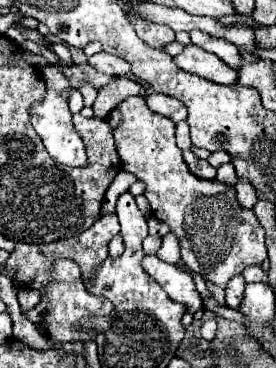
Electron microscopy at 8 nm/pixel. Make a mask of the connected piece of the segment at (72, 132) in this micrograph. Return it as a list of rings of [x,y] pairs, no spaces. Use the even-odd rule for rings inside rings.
[[[46,67],[42,71],[42,75],[48,79],[46,99],[32,105],[32,109],[30,109],[30,123],[34,125],[36,133],[44,141],[44,147],[46,147],[46,151],[50,153],[50,157],[54,161],[58,161],[62,165],[68,165],[68,167],[82,167],[82,165],[86,165],[86,149],[84,149],[84,143],[82,143],[80,135],[76,133],[76,129],[72,125],[72,113],[68,109],[70,85],[68,85],[66,77],[58,69]]]

